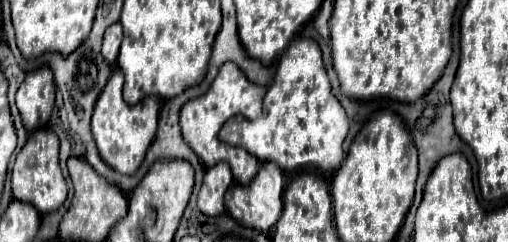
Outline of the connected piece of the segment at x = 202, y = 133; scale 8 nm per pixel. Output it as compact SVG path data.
M223 63L211 87L203 95L183 105L181 117L179 117L181 135L185 143L195 151L195 155L203 161L205 167L213 167L219 161L225 161L229 163L235 181L239 181L241 185L249 185L249 181L253 181L253 177L257 175L257 169L261 167L257 157L247 153L243 147L231 147L225 141L221 141L219 131L225 125L225 121L231 119L233 115L243 115L245 119L257 119L261 115L261 103L265 93L267 89L257 83L251 83L235 63Z

